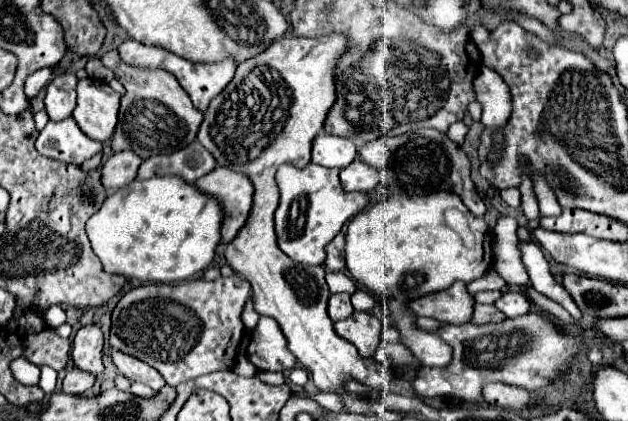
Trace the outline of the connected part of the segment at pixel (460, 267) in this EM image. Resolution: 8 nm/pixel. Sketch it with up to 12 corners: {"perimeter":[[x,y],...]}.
{"perimeter":[[391,193],[349,221],[351,277],[401,343],[445,367],[405,301],[481,279],[485,221],[455,193]]}

